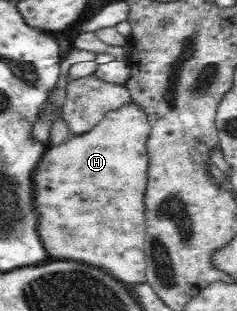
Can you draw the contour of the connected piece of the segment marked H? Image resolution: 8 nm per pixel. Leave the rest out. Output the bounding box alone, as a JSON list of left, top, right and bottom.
[33,101,150,284]

